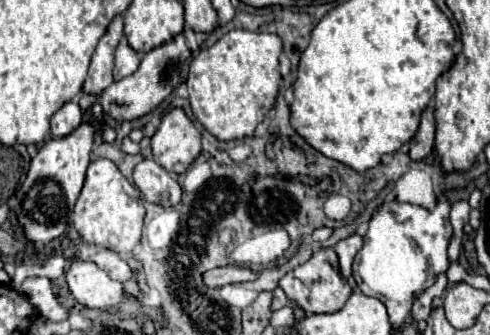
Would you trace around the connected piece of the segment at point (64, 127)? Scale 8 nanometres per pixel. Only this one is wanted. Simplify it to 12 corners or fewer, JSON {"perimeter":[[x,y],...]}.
{"perimeter":[[76,100],[66,102],[50,120],[54,138],[68,136],[82,122]]}

